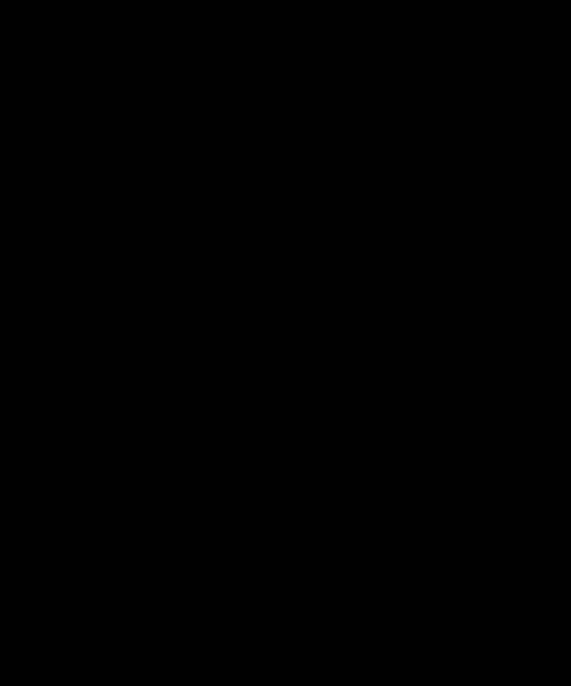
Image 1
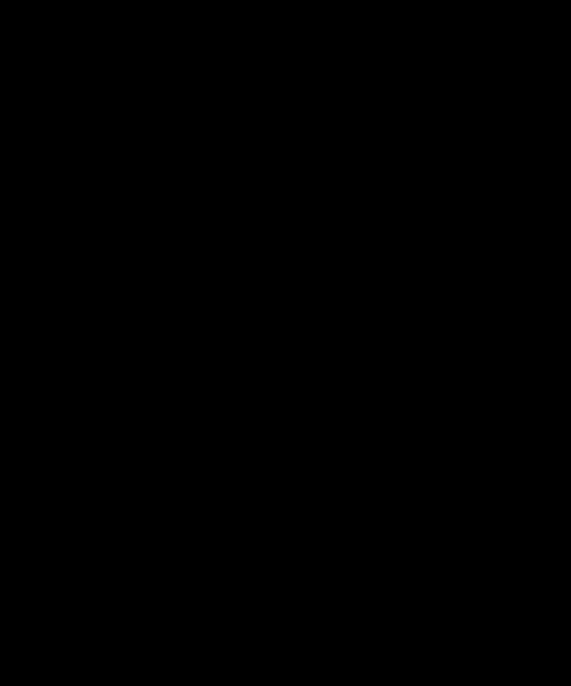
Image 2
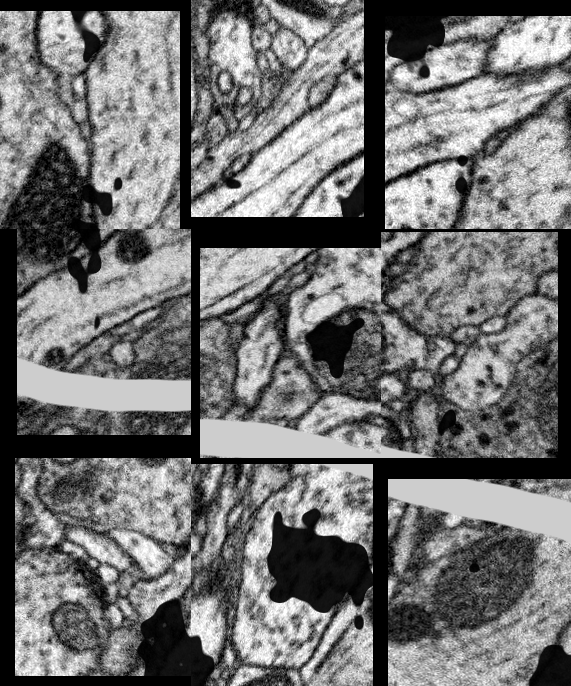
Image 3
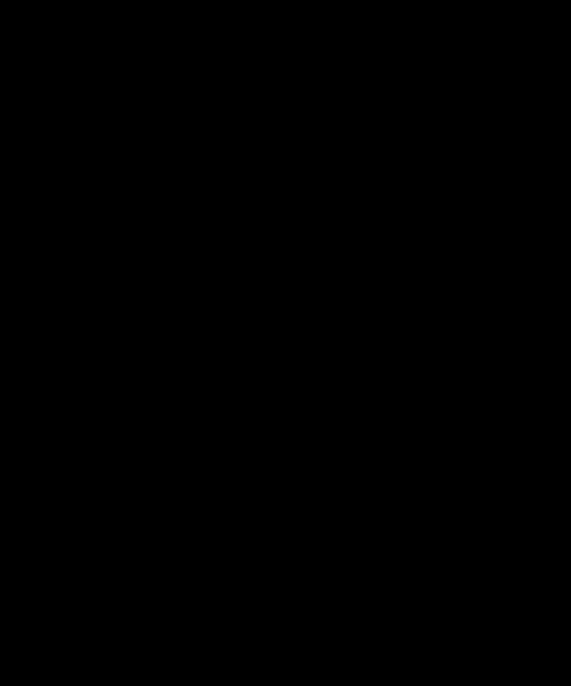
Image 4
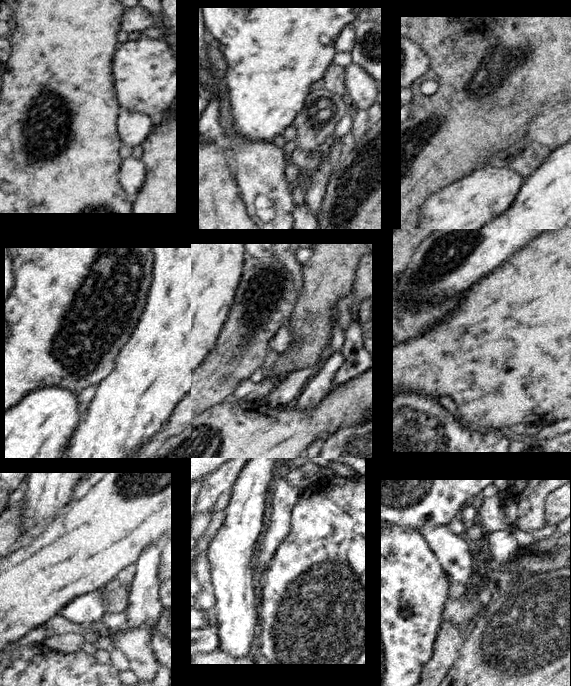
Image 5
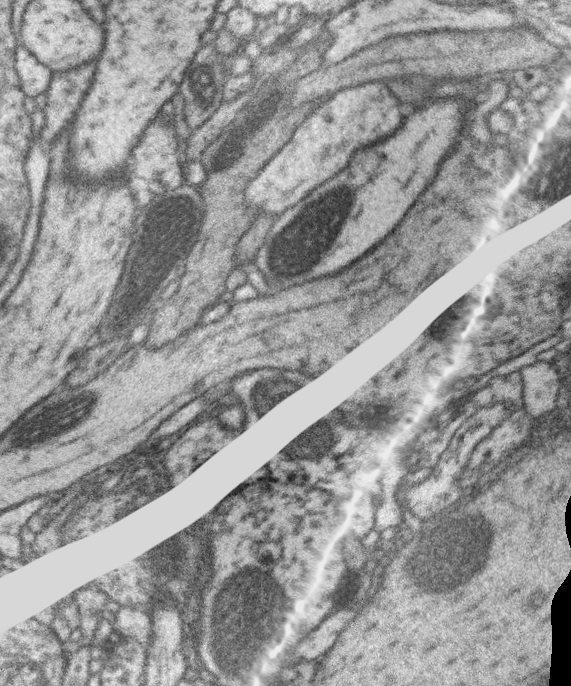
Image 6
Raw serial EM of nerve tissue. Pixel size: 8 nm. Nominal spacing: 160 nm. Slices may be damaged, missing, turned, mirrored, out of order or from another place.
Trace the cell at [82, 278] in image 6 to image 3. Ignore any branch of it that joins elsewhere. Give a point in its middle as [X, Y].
[143, 89]

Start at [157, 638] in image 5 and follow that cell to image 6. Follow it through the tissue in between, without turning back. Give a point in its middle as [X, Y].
[134, 624]

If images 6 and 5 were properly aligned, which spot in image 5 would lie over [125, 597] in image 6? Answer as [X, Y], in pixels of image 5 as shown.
[201, 596]

